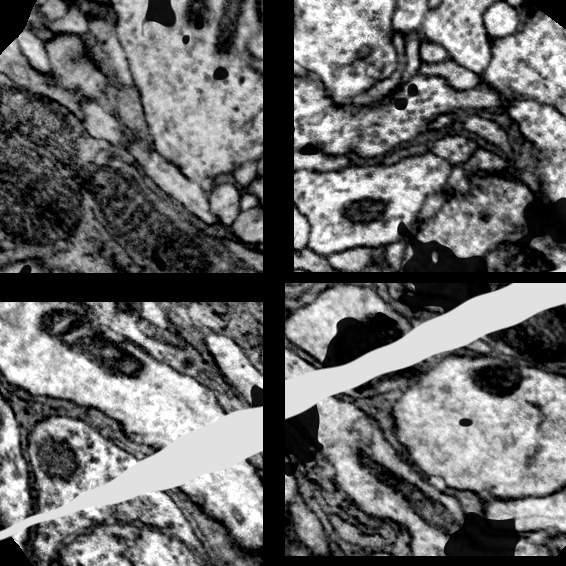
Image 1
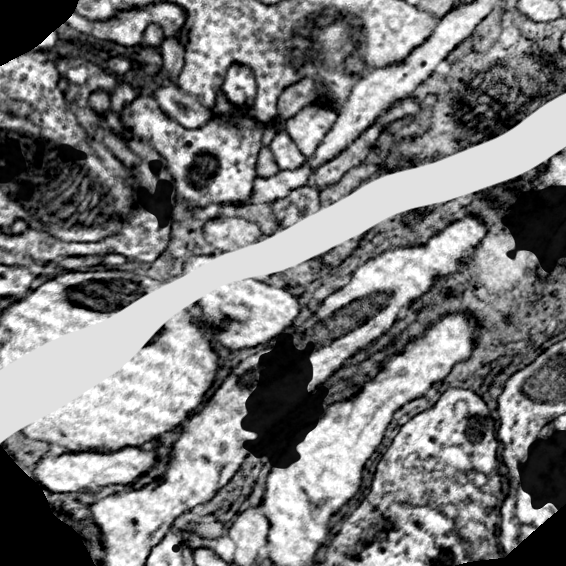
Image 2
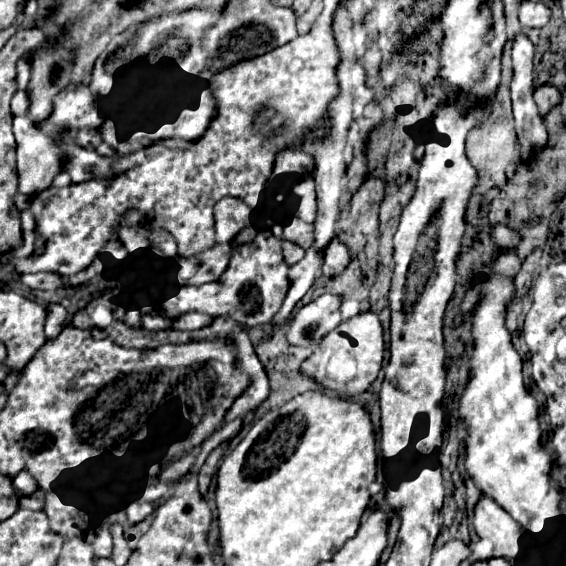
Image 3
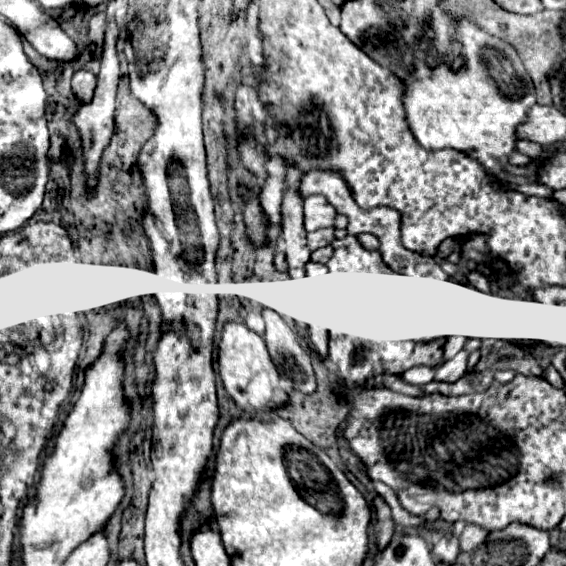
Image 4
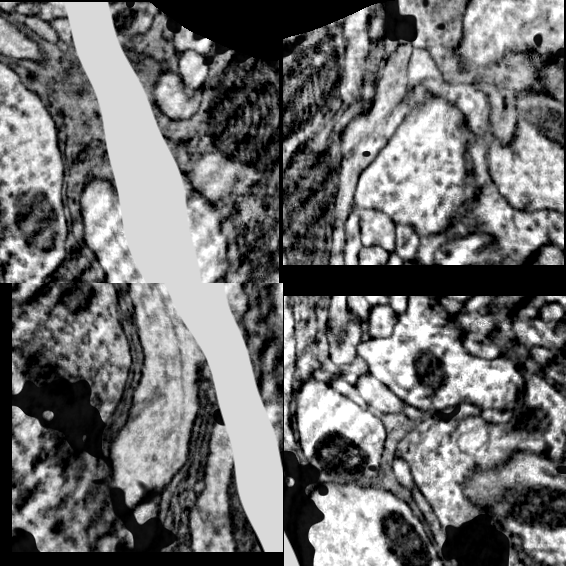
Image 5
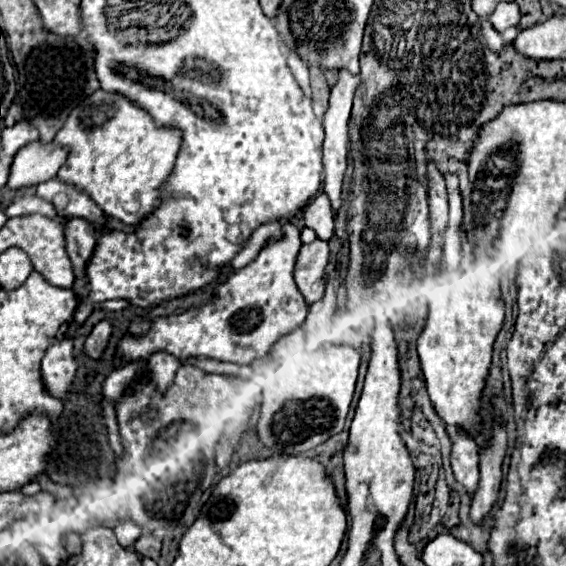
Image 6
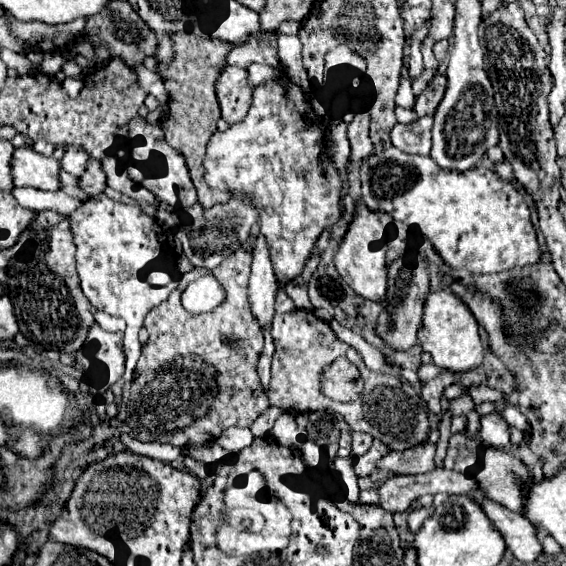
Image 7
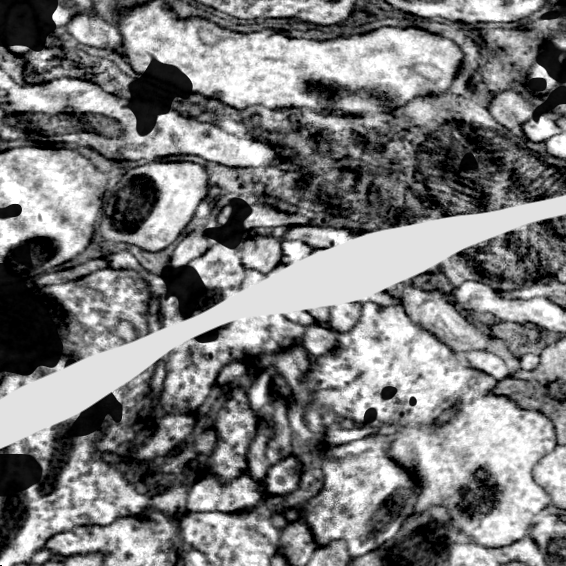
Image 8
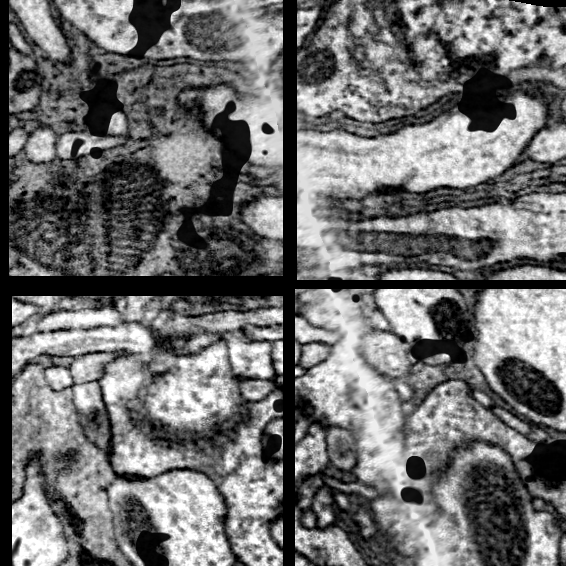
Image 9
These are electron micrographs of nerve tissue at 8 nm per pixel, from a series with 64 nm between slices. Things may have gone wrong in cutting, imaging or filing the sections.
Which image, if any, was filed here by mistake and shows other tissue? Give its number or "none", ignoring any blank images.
7

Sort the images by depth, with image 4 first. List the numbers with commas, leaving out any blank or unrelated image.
4, 3, 2, 9, 5, 8, 1, 6

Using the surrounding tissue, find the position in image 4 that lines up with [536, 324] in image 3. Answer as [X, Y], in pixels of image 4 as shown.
[72, 332]

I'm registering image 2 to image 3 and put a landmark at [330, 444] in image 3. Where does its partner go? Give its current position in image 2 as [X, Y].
[179, 363]

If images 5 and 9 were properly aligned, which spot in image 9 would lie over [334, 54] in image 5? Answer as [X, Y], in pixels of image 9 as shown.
[79, 301]

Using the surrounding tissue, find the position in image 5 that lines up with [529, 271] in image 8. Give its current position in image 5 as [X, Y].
[326, 38]

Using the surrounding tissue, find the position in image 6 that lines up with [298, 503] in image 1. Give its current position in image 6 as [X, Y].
[457, 451]

